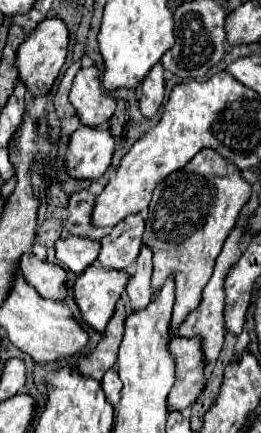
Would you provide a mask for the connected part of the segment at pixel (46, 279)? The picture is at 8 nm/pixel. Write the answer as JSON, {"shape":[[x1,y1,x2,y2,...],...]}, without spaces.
{"shape":[[23,254,19,260,19,272,43,298,63,300,67,296,67,274,59,264,39,260,33,254]]}

